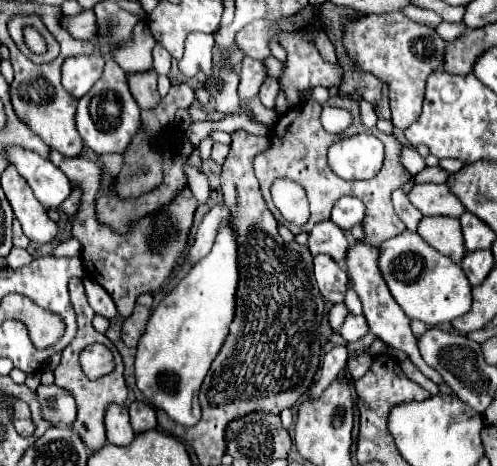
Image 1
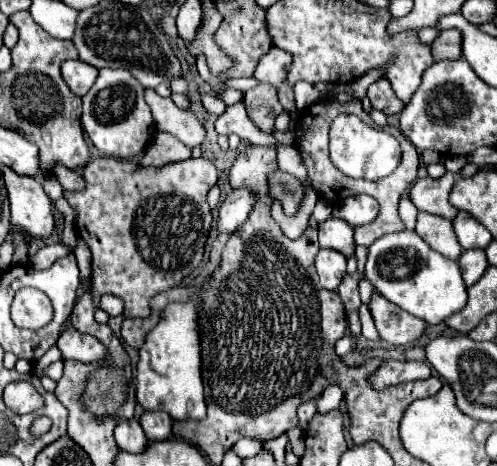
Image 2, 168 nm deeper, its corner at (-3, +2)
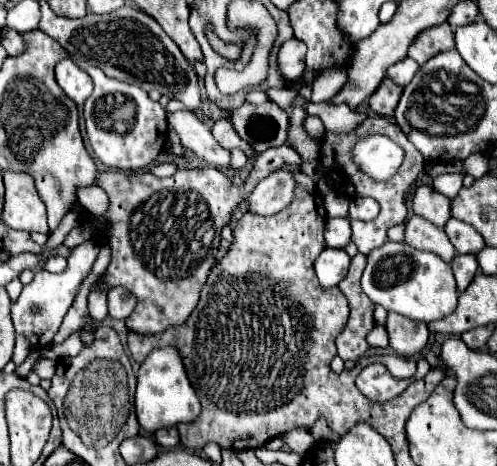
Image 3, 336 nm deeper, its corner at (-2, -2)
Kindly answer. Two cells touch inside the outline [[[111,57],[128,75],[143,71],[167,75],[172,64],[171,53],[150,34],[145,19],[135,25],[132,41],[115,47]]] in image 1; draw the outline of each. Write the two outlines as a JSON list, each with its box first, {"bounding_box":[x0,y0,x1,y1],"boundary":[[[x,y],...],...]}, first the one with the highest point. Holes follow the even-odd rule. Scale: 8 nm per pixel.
[{"bounding_box":[111,19,156,75],"boundary":[[[141,19],[134,27],[132,41],[115,47],[111,55],[112,60],[122,66],[128,75],[154,71],[152,49],[155,43],[156,40],[153,34],[150,34],[147,20]]]},{"bounding_box":[152,41,172,75],"boundary":[[[156,41],[155,47],[152,49],[152,56],[154,60],[154,71],[158,75],[169,74],[169,69],[172,64],[171,53],[166,50],[166,48]]]}]

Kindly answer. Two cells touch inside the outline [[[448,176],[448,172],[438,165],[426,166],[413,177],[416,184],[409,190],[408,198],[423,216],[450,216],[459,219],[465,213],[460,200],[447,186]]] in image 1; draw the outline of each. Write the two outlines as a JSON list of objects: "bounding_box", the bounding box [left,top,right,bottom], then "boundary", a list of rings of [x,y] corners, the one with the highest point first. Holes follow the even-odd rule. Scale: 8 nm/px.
[{"bounding_box":[415,165,448,184],"boundary":[[[439,165],[438,166],[433,166],[433,167],[428,167],[424,168],[421,170],[419,174],[416,174],[415,177],[415,183],[441,183],[444,184],[446,183],[448,176],[448,172],[446,172],[444,169],[442,169]]]},{"bounding_box":[409,183,465,219],"boundary":[[[417,183],[409,190],[411,204],[421,211],[423,216],[450,216],[459,219],[465,213],[457,196],[451,193],[447,183]]]}]

